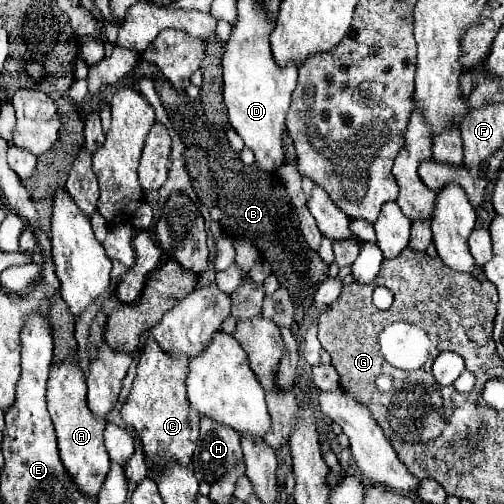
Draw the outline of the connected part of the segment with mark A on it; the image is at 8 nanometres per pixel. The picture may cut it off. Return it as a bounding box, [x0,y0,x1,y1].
[46,356,110,498]

